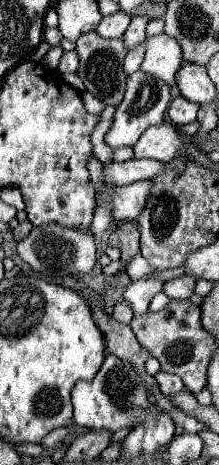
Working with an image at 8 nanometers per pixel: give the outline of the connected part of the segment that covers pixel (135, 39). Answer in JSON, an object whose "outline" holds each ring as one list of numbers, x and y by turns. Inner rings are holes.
{"outline":[[134,16,128,30,124,32,124,44,128,50,134,50,138,44,146,40,146,18,144,16]]}

